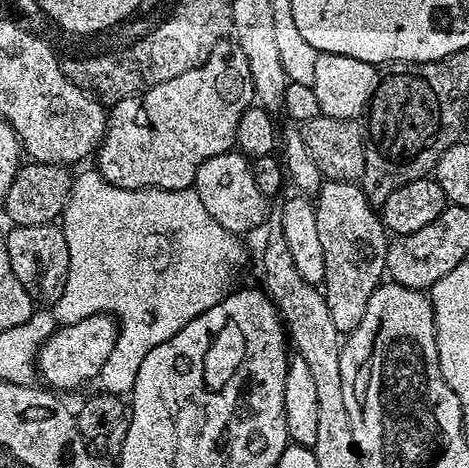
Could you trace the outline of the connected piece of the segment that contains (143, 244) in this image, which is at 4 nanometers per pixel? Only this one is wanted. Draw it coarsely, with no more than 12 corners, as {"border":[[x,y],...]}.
{"border":[[74,177],[61,324],[112,314],[99,379],[222,302],[242,239],[196,189]]}

